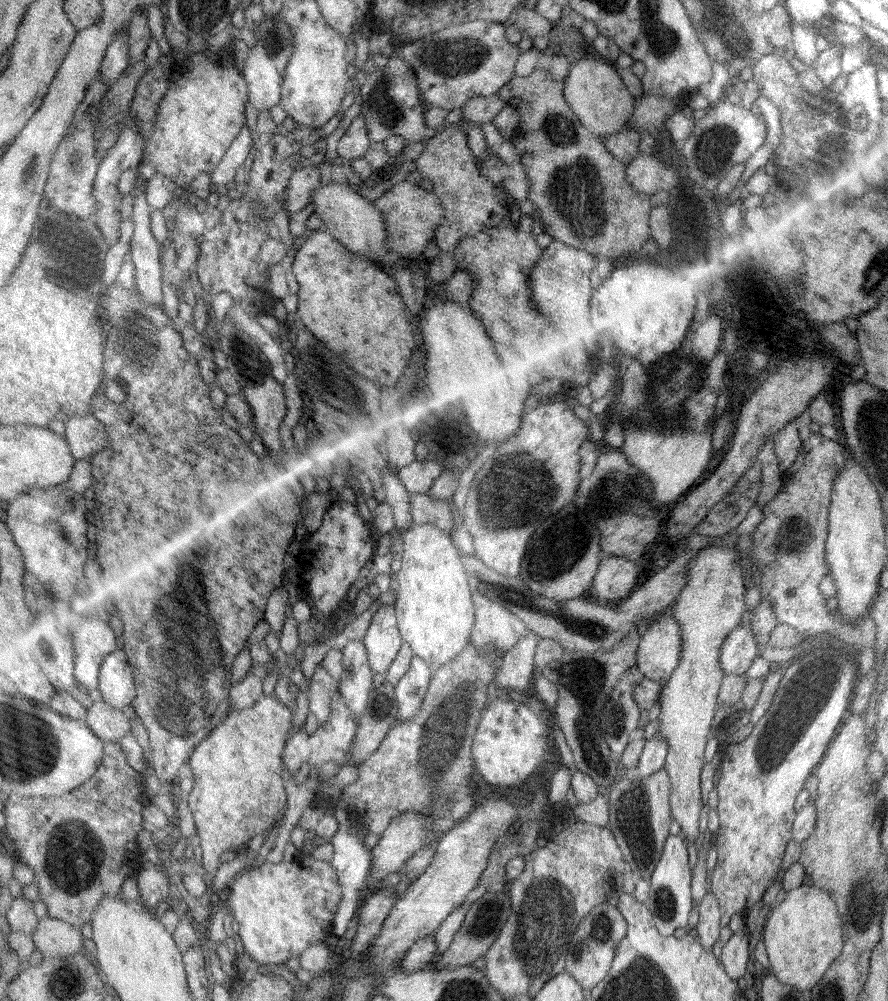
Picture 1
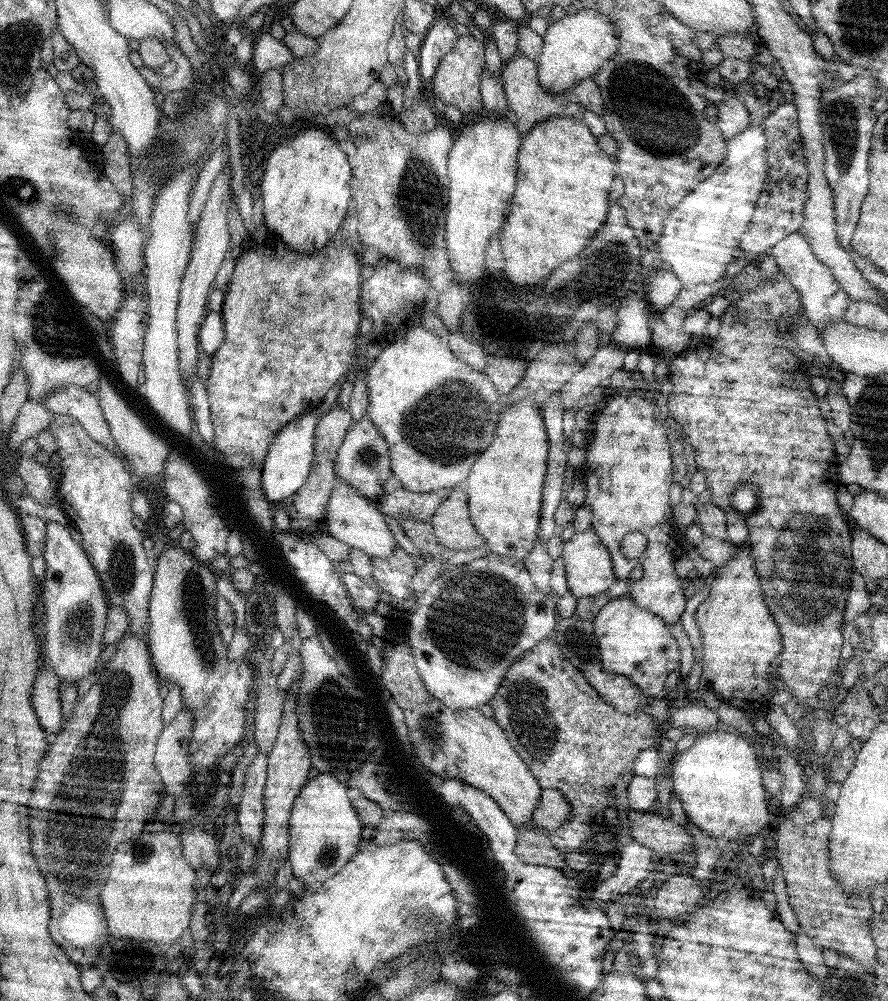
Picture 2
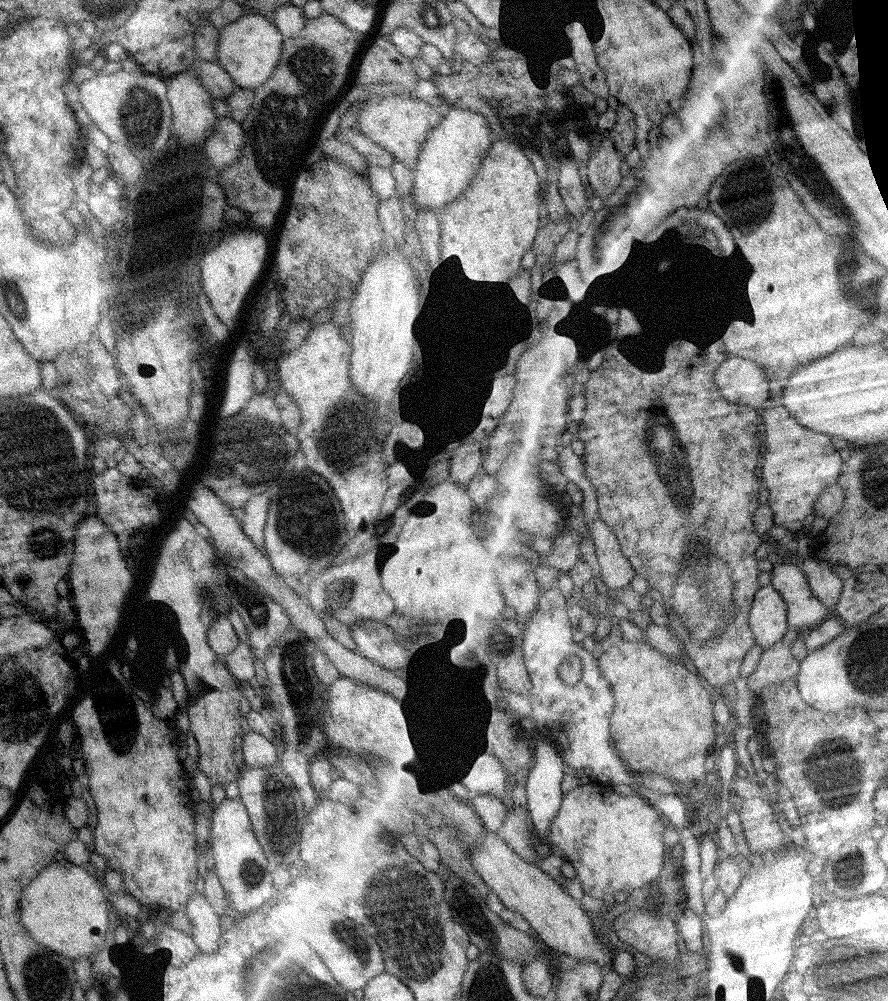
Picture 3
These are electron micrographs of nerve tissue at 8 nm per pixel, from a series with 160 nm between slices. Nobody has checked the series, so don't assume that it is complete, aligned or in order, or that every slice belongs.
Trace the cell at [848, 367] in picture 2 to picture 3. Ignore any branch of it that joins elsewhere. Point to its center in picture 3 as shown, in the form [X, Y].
[862, 393]

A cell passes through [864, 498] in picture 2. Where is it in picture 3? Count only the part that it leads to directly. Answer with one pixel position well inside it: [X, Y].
[801, 611]

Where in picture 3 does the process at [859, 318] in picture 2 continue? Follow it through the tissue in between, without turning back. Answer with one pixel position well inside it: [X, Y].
[738, 382]

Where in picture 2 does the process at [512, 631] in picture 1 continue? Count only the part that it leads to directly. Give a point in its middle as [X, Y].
[450, 528]

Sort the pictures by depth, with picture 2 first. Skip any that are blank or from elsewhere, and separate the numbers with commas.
2, 1, 3

